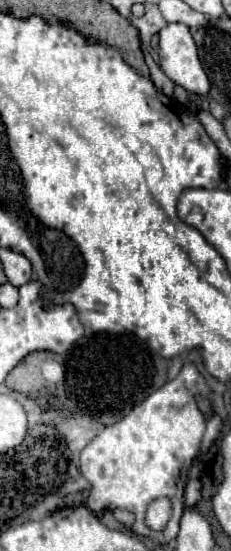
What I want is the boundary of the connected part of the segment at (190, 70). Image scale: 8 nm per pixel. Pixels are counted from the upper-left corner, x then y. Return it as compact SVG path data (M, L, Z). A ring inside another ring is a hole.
M170 23L160 31L160 67L182 89L194 95L206 95L210 81L200 65L190 29L182 23Z

